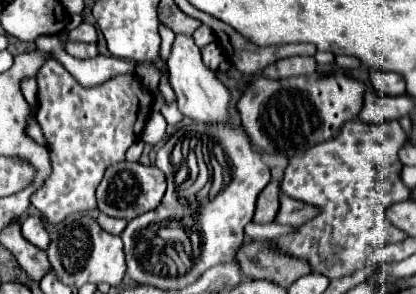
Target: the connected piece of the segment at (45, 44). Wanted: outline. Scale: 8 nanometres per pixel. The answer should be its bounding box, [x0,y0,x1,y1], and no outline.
[36,36,136,86]

